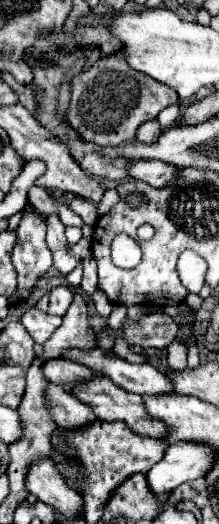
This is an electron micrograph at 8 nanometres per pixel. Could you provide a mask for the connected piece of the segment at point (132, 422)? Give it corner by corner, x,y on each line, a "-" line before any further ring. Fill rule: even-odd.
96,377
96,379
88,381
88,383
80,383
80,385
74,387
72,395
76,399
80,399
82,403
90,405
98,419
104,419
104,421
124,421
132,431
136,431
138,435
144,435
144,437
160,439
160,435
164,435
164,423
160,423
160,419
148,419
148,411
144,411
142,395
128,393
128,391
120,389
108,377

